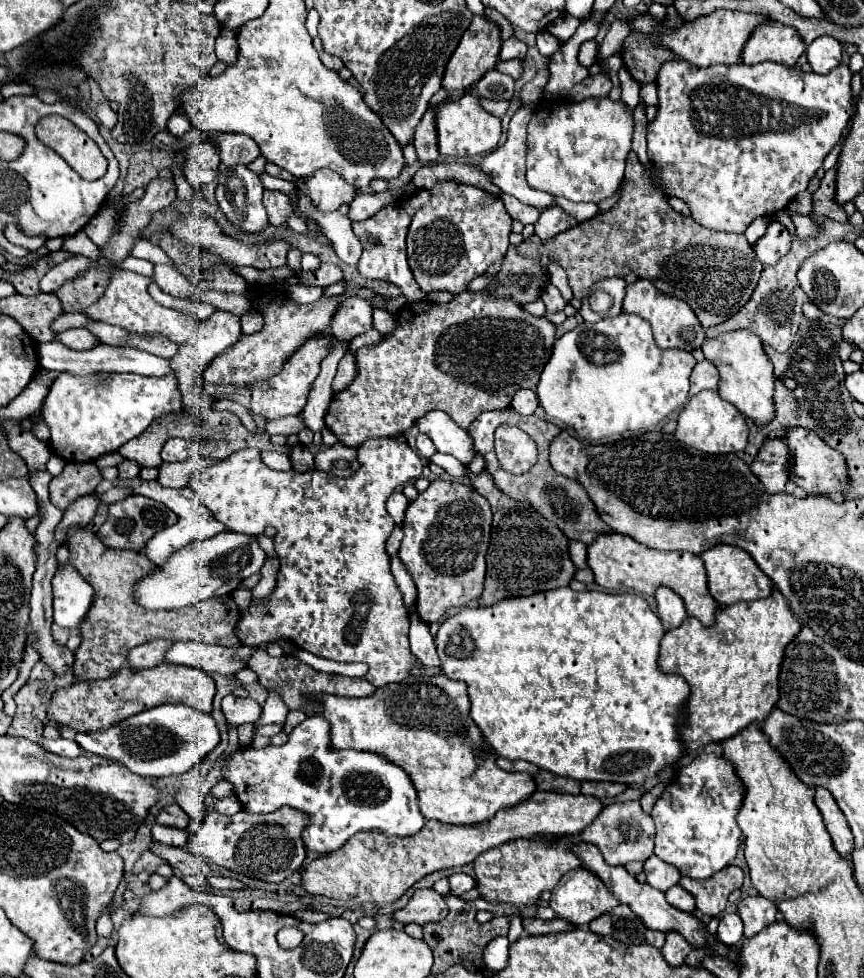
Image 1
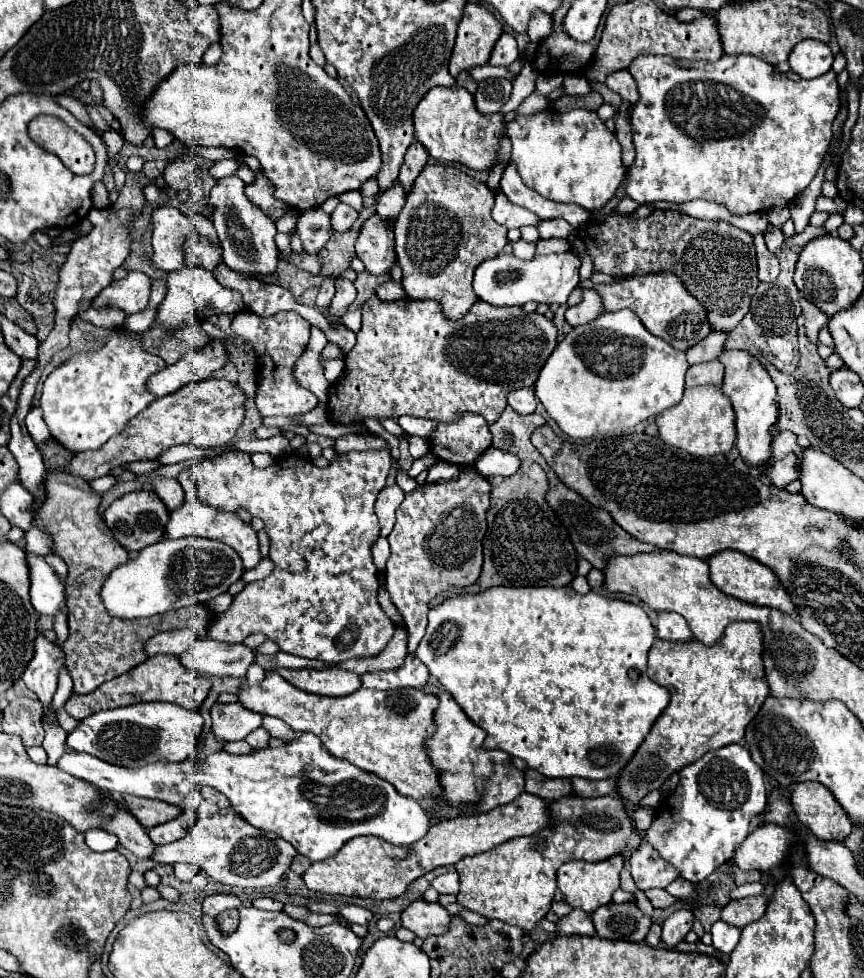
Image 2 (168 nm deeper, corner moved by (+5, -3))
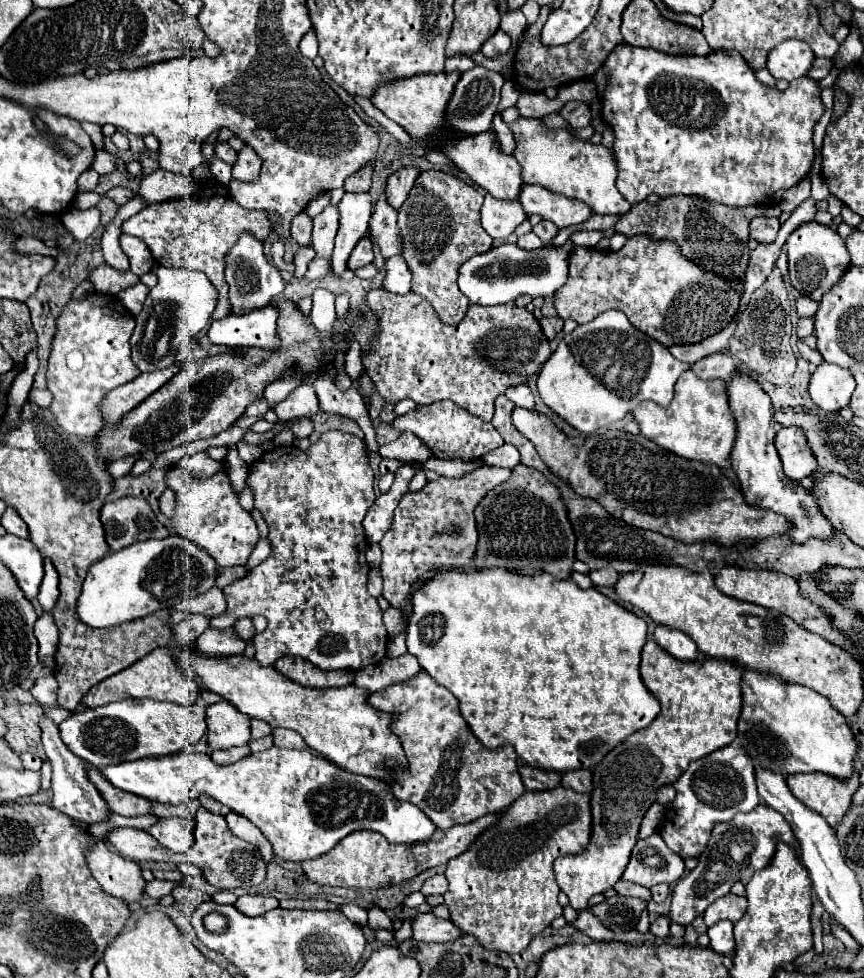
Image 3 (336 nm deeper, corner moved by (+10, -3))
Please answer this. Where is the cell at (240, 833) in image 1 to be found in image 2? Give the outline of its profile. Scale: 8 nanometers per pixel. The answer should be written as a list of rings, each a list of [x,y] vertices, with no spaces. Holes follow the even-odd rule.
[[[202,802],[198,808],[198,820],[190,834],[174,844],[156,846],[152,860],[160,864],[192,862],[220,884],[238,888],[266,888],[280,882],[294,856],[296,850],[286,840],[272,832],[254,828],[236,810],[218,808],[212,802]]]

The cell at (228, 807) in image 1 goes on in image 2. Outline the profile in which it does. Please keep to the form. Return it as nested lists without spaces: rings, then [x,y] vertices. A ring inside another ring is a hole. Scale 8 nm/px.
[[[184,810],[178,818],[166,822],[166,824],[160,824],[160,826],[154,826],[148,830],[148,836],[152,838],[154,844],[170,844],[170,842],[176,842],[180,838],[184,838],[194,822],[196,822],[196,810]]]

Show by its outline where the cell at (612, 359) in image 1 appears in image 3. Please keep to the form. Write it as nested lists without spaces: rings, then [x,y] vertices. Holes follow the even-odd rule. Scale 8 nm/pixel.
[[[609,310],[599,314],[595,320],[577,326],[571,334],[563,336],[557,350],[551,354],[551,358],[543,364],[539,372],[537,390],[541,400],[557,416],[561,416],[577,432],[589,434],[589,432],[595,432],[597,428],[623,420],[641,402],[651,400],[659,406],[669,406],[669,402],[673,400],[673,386],[681,376],[681,372],[687,368],[689,364],[679,362],[677,358],[671,356],[669,348],[665,348],[661,342],[655,342],[653,338],[637,330],[623,312]]]

